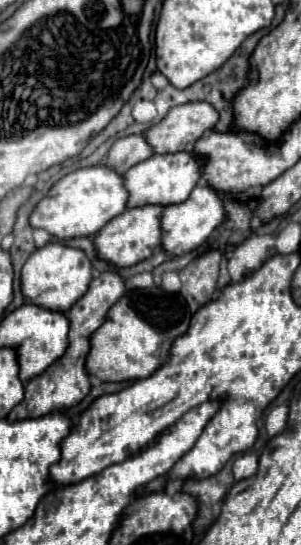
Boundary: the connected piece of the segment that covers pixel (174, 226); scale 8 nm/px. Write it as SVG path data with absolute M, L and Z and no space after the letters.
M198 185L192 189L190 197L178 205L170 205L162 209L160 225L162 225L162 249L170 257L178 257L184 253L194 251L204 241L208 241L218 225L222 225L226 219L224 203L220 201L218 193L208 185Z

